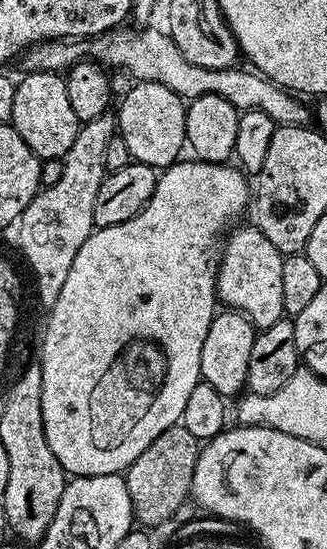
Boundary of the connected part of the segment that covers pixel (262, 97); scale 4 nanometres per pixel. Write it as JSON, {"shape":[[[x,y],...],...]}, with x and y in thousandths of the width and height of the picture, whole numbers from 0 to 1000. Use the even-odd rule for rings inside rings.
{"shape":[[[373,46],[343,56],[324,56],[315,64],[291,64],[269,71],[242,71],[232,75],[147,71],[83,87],[61,102],[58,115],[76,120],[73,128],[80,131],[168,129],[199,133],[208,131],[223,117],[248,113],[251,107],[275,106],[318,118],[324,124],[349,126],[346,122],[361,122],[364,128],[385,129],[385,133],[370,133],[391,138],[398,146],[498,155],[511,162],[532,166],[535,171],[550,173],[557,182],[566,184],[606,180],[624,173],[667,173],[670,177],[682,177],[682,184],[706,184],[706,191],[719,191],[728,204],[789,202],[792,206],[817,206],[817,213],[829,213],[829,220],[841,220],[862,231],[927,231],[948,222],[948,197],[942,202],[920,189],[930,186],[905,171],[878,168],[853,155],[841,155],[832,144],[810,144],[801,137],[786,135],[783,129],[752,126],[737,118],[697,122],[694,126],[621,126],[609,118],[584,118],[584,111],[572,111],[572,104],[560,104],[560,97],[547,97],[547,82],[535,82],[535,75],[514,60],[495,55],[495,51],[489,56],[480,49],[456,47],[468,46],[434,47],[443,49],[434,56],[391,56],[391,47]]]}

